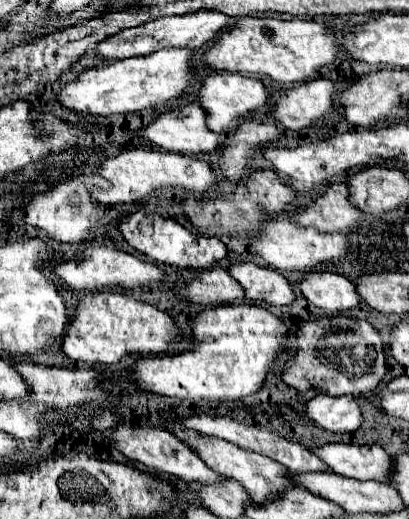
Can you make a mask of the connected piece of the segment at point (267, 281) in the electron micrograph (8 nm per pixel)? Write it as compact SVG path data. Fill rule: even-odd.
M255 263L231 265L229 275L243 287L245 299L265 301L269 305L291 305L295 301L289 281L275 269L259 267Z

